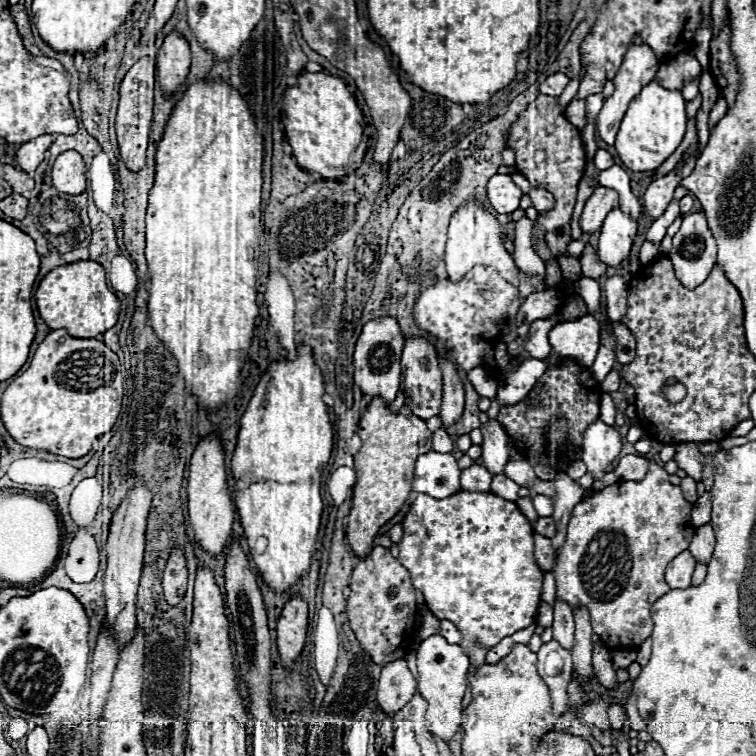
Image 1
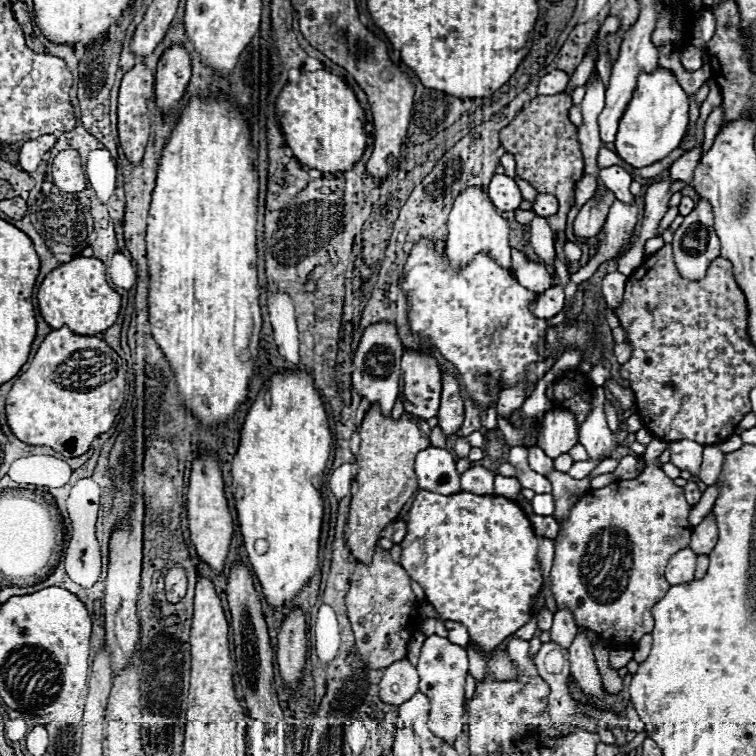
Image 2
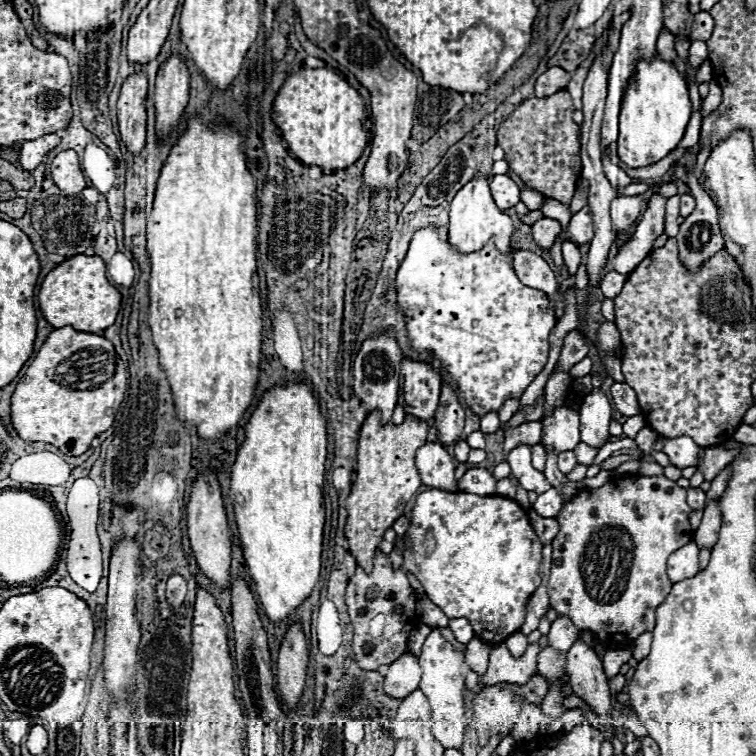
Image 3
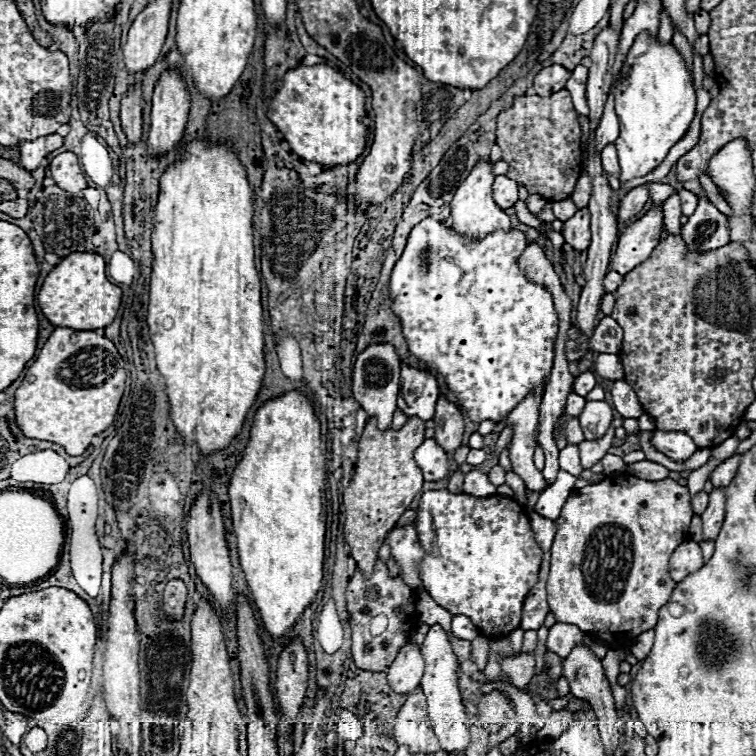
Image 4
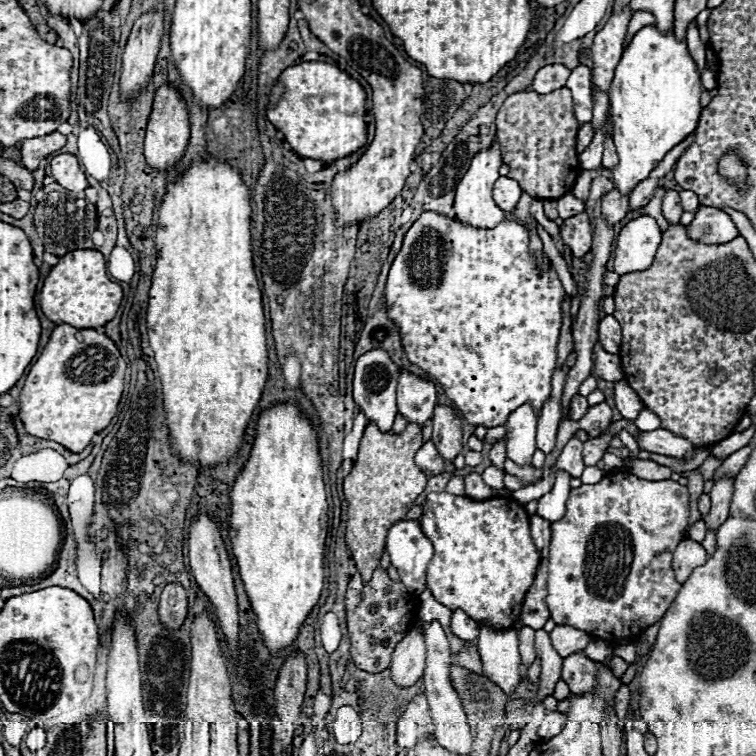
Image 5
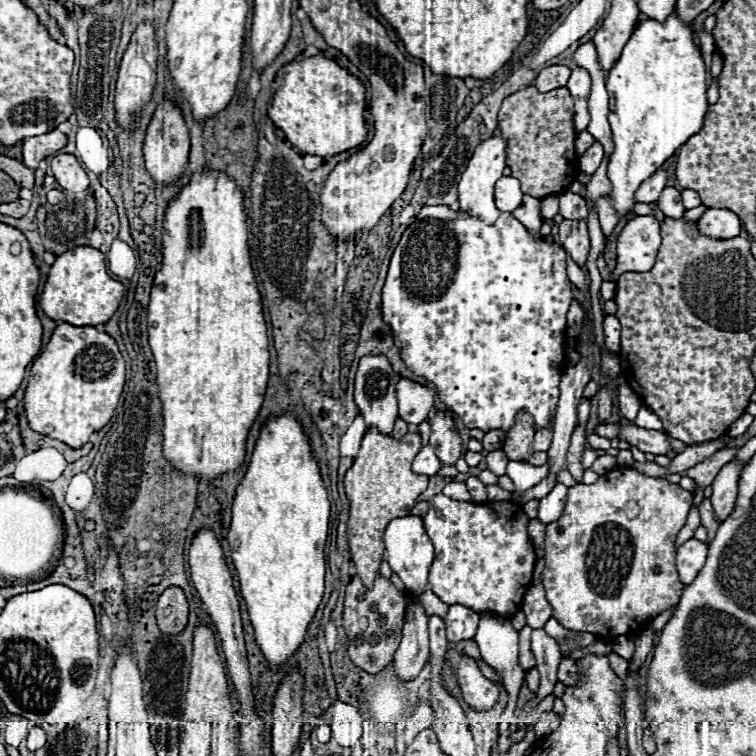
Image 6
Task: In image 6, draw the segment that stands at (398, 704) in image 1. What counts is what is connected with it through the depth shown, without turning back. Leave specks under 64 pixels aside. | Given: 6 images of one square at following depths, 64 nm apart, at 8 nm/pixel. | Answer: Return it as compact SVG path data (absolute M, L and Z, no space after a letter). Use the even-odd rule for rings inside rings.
M420 600L410 602L400 646L394 654L396 676L404 682L414 680L428 662L428 616Z

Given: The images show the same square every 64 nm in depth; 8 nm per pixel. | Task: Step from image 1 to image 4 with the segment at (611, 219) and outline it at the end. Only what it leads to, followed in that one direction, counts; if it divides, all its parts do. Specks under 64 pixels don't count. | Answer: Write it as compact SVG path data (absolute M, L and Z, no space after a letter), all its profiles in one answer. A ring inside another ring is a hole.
M638 186L634 190L630 190L626 196L622 196L620 204L618 204L618 222L626 222L626 220L632 220L646 204L648 200L648 190L646 186Z

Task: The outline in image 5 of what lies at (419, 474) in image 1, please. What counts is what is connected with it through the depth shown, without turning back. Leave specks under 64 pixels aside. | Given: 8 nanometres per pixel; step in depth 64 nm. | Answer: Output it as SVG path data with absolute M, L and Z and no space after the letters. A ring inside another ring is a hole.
M432 440L424 442L422 448L416 452L416 466L430 478L444 472L444 458L438 454Z

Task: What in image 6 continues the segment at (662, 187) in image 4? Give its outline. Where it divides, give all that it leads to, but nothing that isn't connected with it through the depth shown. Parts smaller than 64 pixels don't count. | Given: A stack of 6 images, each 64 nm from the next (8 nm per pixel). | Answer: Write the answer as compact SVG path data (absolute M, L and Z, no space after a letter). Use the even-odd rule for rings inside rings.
M656 202L654 204L636 204L634 206L634 212L638 214L638 216L656 216L660 222L664 222L664 214L658 210L658 206L656 206Z

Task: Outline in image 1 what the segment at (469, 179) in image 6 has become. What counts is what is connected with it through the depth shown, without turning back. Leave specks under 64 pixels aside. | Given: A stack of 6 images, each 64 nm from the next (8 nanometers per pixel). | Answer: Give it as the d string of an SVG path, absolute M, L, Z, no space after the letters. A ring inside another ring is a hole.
M474 202L462 206L462 208L450 218L444 262L446 262L448 278L450 278L452 282L460 282L474 266L482 264L482 266L494 266L494 268L498 270L498 274L502 274L502 278L506 278L510 284L514 284L514 286L520 284L518 268L516 268L512 256L510 256L510 254L506 252L506 248L502 246L500 222L498 222L486 208L478 208Z

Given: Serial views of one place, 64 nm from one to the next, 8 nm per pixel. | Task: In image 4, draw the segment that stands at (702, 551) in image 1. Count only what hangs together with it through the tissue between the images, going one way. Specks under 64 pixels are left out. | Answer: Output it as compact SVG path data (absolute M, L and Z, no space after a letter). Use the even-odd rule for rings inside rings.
M714 488L708 508L702 514L702 540L716 540L724 522L724 490Z

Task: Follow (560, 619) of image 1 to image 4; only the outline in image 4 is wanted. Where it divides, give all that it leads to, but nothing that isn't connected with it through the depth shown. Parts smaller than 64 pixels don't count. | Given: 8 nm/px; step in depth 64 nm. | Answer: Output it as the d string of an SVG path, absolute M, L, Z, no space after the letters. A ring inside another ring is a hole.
M556 622L548 631L548 649L561 658L565 658L574 646L584 644L585 632L574 624Z

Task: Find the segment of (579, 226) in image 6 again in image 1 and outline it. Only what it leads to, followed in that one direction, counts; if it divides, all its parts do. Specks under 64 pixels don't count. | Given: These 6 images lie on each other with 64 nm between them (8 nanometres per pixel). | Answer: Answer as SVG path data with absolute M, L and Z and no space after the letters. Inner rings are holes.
M598 186L594 190L594 194L586 200L586 206L584 206L584 212L580 218L582 232L594 234L602 226L606 214L614 208L618 208L618 192L604 188L604 186Z

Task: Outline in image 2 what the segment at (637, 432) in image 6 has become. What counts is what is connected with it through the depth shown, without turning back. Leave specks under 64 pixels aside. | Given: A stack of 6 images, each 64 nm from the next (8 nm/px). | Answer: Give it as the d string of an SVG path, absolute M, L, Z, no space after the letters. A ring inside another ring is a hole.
M678 440L678 442L670 442L668 448L670 448L672 464L676 464L680 470L688 470L692 476L698 476L704 446L698 446L696 442L690 440Z

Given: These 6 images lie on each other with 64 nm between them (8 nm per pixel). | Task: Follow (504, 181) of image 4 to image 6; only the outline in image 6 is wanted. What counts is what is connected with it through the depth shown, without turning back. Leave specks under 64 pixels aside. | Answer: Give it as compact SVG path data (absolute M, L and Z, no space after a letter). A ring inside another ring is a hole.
M502 176L496 182L494 188L494 198L496 198L496 206L502 212L512 212L514 208L520 206L522 202L522 190L520 190L520 182L512 176Z

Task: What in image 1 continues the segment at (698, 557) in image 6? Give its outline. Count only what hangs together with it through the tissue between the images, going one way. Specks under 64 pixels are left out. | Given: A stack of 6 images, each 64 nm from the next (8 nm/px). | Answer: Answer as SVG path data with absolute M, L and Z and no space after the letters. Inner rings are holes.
M688 550L678 554L666 568L668 586L670 588L686 588L686 586L690 586L694 566L696 566L696 560L692 558L692 554Z

